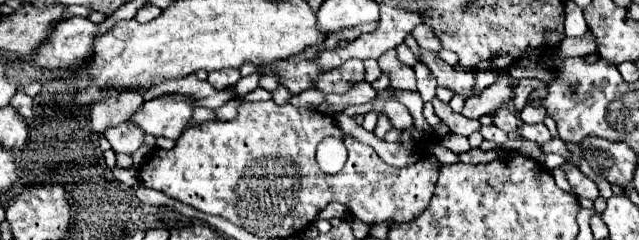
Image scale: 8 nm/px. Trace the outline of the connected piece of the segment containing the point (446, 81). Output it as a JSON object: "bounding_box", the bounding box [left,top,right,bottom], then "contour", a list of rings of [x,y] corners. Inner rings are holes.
{"bounding_box":[419,52,475,98],"contour":[[[421,52],[421,58],[419,60],[429,66],[429,70],[435,74],[439,86],[449,88],[457,96],[465,96],[465,98],[473,96],[473,90],[475,90],[475,74],[473,72],[453,70],[447,62],[443,62],[433,52]]]}

